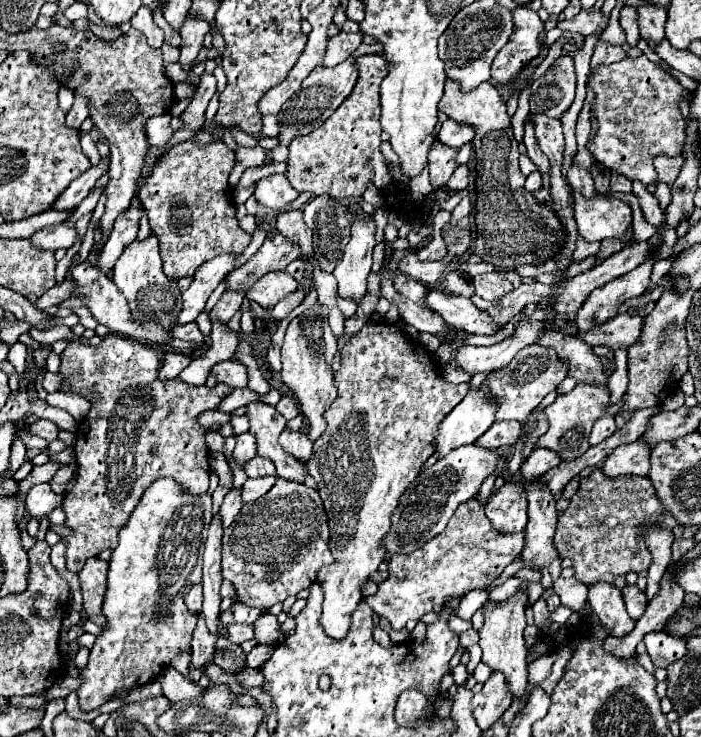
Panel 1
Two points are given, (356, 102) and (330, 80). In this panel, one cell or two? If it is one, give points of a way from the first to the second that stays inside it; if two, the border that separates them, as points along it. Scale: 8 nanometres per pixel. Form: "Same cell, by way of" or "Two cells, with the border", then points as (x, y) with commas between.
Two cells, with the border (288, 145), (294, 136), (309, 134), (311, 131), (318, 129), (351, 94), (359, 76), (355, 57)

